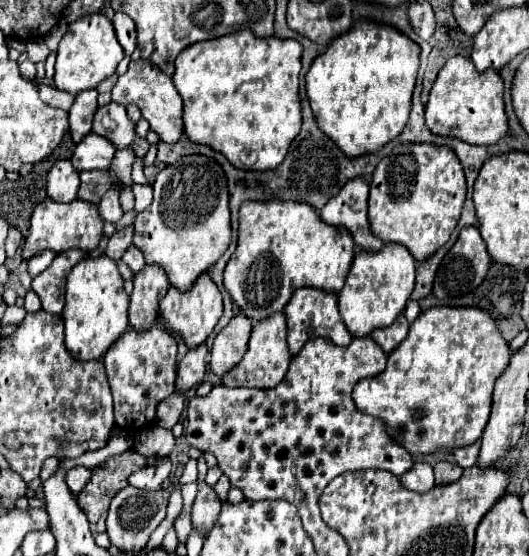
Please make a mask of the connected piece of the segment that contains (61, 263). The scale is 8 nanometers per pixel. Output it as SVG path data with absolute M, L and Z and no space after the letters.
M69 249L59 253L53 263L33 279L33 291L39 295L47 313L61 315L65 307L65 279L67 273L85 257L81 249Z

